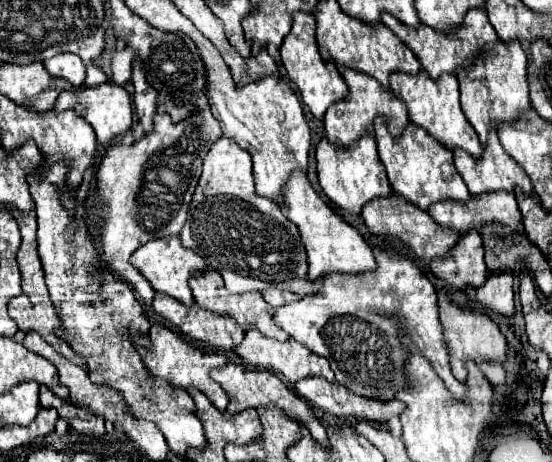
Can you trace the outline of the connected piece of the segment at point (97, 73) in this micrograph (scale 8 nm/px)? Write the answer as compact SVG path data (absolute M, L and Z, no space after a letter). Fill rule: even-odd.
M89 66L89 72L87 72L87 80L85 80L85 86L97 86L101 82L105 82L107 76L103 74L103 70L99 66Z

